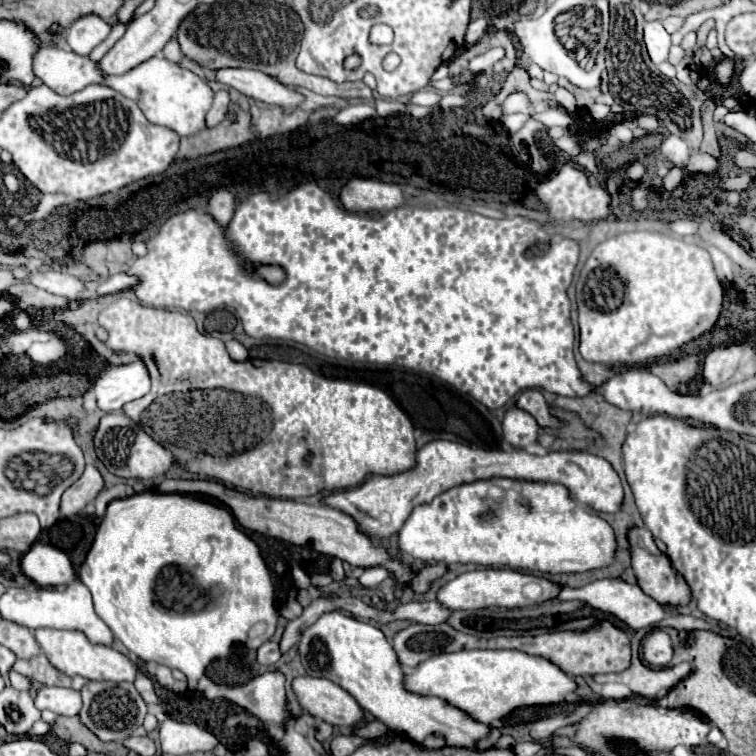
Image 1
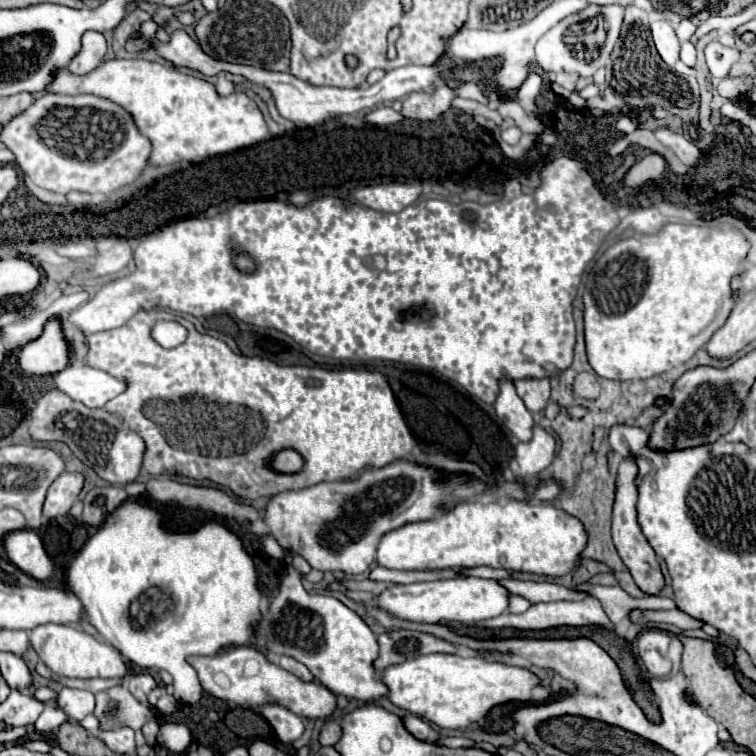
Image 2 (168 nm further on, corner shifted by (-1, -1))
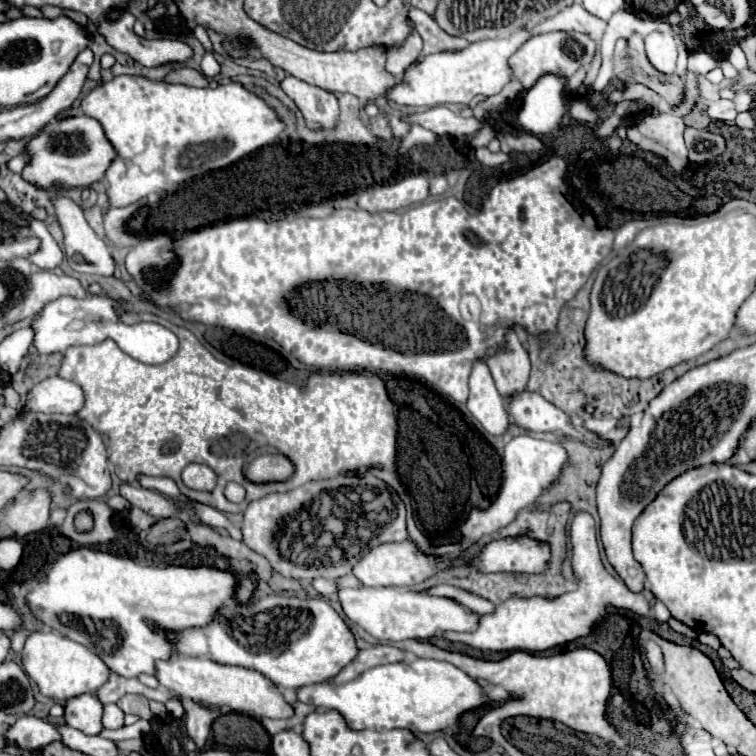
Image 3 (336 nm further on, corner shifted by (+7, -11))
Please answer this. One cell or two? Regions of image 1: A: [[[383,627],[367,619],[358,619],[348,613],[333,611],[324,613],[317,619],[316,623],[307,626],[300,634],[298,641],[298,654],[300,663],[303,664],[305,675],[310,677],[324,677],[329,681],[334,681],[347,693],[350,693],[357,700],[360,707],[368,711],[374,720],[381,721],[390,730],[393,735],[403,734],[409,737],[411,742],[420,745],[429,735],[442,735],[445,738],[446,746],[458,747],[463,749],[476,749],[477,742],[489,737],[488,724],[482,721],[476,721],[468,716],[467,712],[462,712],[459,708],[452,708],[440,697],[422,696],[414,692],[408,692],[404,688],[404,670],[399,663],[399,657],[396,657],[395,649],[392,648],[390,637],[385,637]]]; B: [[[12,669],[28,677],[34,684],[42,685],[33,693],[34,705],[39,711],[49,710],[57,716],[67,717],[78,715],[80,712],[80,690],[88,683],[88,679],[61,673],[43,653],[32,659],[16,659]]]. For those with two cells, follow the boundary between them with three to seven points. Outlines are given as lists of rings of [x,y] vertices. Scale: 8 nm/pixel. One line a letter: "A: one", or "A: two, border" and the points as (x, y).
A: one
B: two, border (42, 686), (45, 684), (58, 685), (79, 690)

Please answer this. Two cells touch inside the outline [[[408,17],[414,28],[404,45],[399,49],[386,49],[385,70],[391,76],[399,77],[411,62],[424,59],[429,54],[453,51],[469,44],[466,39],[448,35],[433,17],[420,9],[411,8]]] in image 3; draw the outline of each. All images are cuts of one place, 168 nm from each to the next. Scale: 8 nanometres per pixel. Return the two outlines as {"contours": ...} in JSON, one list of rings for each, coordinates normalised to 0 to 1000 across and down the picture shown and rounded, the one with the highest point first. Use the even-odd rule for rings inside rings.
{"contours":[[[[544,11],[540,22],[545,34],[553,37],[554,48],[561,56],[554,78],[561,78],[562,74],[577,69],[615,63],[615,60],[620,58],[616,52],[593,46],[573,22],[556,12]]],[[[546,37],[542,48],[540,48],[534,60],[528,65],[512,63],[512,79],[509,82],[509,93],[512,93],[512,97],[517,101],[528,102],[530,95],[534,94],[544,82],[554,79],[560,60],[561,56],[554,48],[553,37]]]]}

